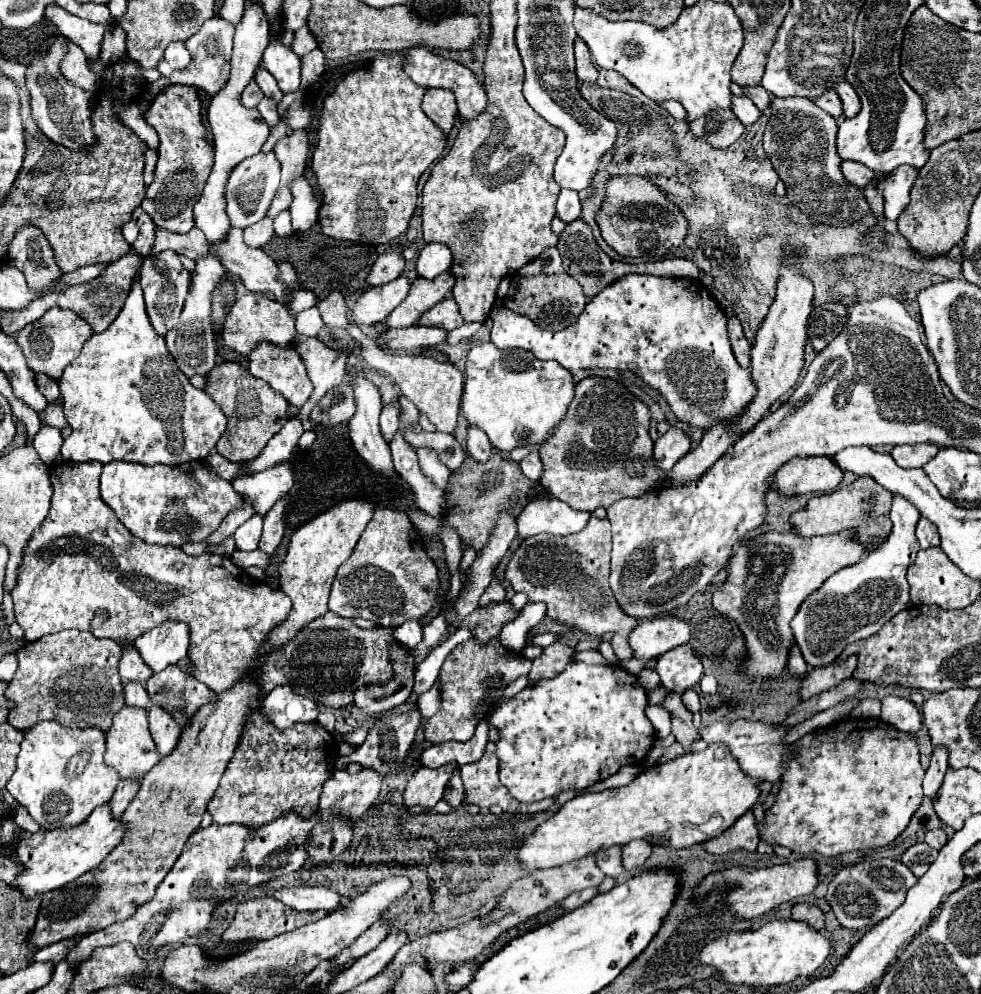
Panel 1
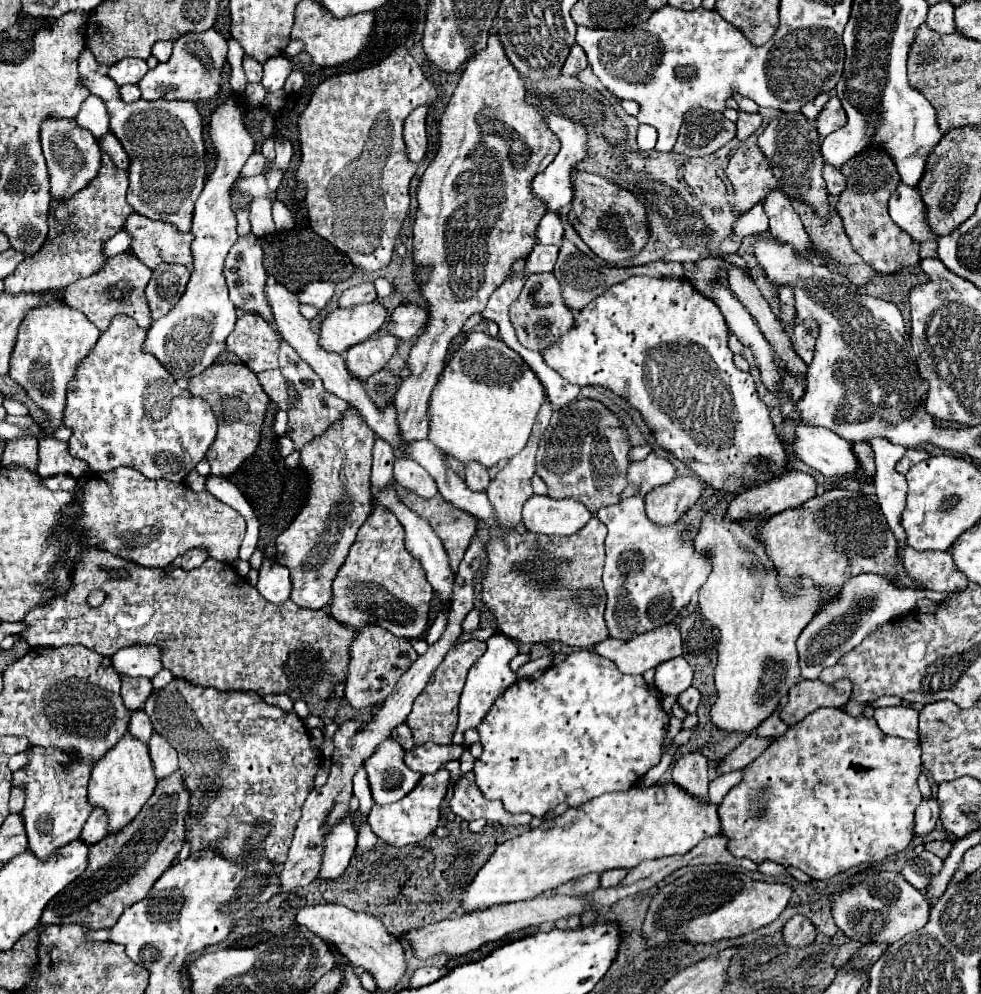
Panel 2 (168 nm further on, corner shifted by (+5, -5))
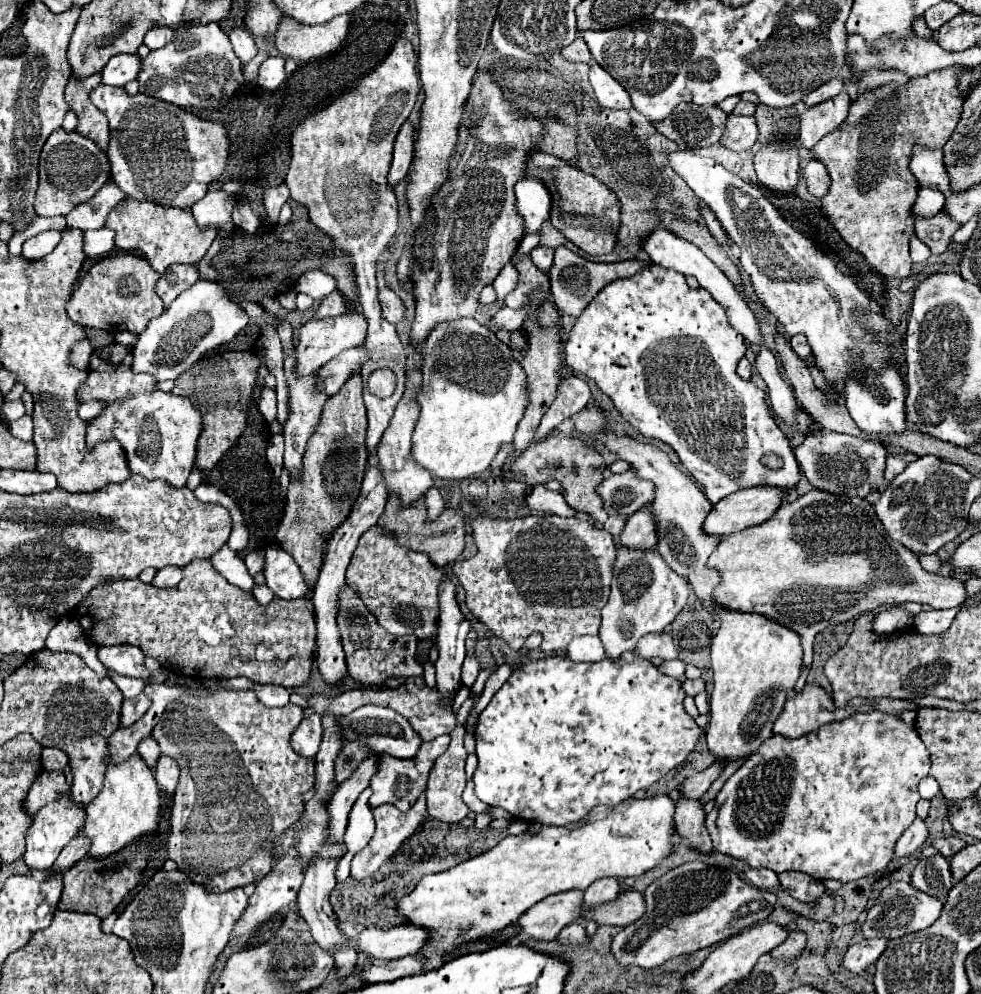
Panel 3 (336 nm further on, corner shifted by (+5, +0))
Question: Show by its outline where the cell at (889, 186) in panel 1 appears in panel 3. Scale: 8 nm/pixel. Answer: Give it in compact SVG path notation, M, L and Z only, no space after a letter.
M919 189L917 201L913 205L913 215L923 215L923 217L933 217L939 213L945 205L945 197L937 189Z

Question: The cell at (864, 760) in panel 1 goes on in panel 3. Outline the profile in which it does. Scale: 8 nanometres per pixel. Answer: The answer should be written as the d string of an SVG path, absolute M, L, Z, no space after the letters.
M871 711L871 713L855 713L843 721L837 723L829 723L825 727L819 727L813 733L807 733L803 737L797 739L785 739L781 735L773 735L771 739L767 739L761 749L757 749L757 753L753 757L749 757L731 777L729 781L723 785L723 789L719 791L719 795L715 797L715 809L707 815L707 831L713 839L713 847L719 853L731 855L735 859L745 861L751 869L771 869L775 873L783 873L783 871L801 871L807 873L809 877L823 881L823 879L839 879L843 883L849 883L853 879L861 879L867 875L875 875L879 871L883 871L891 857L893 857L893 849L897 839L901 837L901 833L913 823L915 819L915 805L921 799L919 791L917 791L917 783L919 779L927 777L931 767L931 759L929 759L929 751L925 747L925 743L919 739L917 731L907 725L903 719L895 717L895 715L887 715L881 711Z

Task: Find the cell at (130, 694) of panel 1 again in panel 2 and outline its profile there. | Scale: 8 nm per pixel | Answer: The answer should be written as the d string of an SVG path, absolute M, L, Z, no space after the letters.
M137 710L137 712L131 712L131 720L129 720L129 734L133 734L135 738L143 740L143 742L149 742L151 734L153 734L153 724L149 720L149 716L145 714L145 710Z

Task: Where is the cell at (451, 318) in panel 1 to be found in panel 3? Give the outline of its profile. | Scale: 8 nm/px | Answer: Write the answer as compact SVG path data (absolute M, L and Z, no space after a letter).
M389 287L379 289L379 303L381 303L381 311L383 311L385 321L389 321L389 323L393 323L393 325L395 325L395 323L403 317L403 313L405 313L401 299L399 299Z

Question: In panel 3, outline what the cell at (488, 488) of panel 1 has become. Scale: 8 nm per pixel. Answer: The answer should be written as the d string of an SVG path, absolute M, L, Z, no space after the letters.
M389 497L387 505L385 505L385 511L381 515L381 519L377 521L379 527L383 527L385 533L391 533L397 543L401 543L403 547L409 547L411 551L417 551L417 553L425 553L429 555L431 563L437 565L437 567L447 567L451 565L463 551L463 545L465 545L465 521L463 517L457 513L457 511L451 511L451 509L445 509L437 521L427 521L427 515L425 515L425 503L423 499L417 499L413 501L407 509L401 509L399 499L395 497Z

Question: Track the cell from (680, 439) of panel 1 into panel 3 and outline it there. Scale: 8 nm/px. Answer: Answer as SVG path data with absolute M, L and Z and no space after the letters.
M631 469L613 475L607 471L597 495L603 499L603 507L609 515L633 515L653 499L653 483L639 479Z

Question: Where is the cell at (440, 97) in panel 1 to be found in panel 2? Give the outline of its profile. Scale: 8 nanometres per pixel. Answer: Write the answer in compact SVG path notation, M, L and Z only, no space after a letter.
M423 104L415 108L407 120L405 120L405 144L407 144L407 154L413 162L421 162L427 152L427 112L429 104Z

